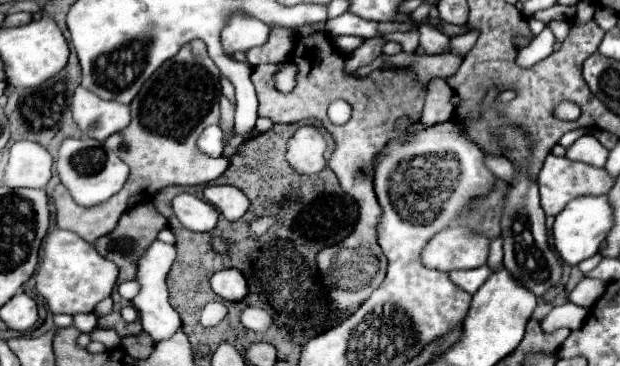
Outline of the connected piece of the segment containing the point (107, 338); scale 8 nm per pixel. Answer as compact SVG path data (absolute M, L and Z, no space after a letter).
M94 329L91 333L92 341L99 341L105 344L107 349L116 348L120 345L121 340L117 333L112 329Z

